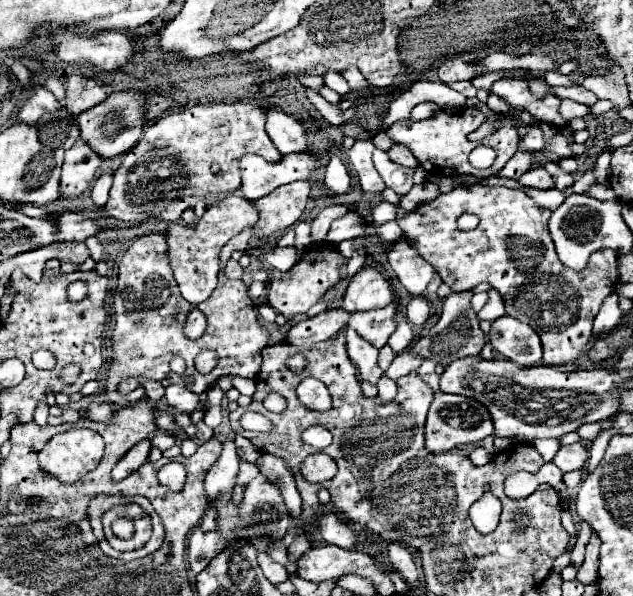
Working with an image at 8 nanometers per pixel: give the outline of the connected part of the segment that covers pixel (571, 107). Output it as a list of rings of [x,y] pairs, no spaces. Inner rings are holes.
[[[561,101],[559,113],[561,113],[561,117],[565,121],[571,121],[573,117],[585,117],[589,113],[589,107],[587,105],[579,105],[575,101]]]

